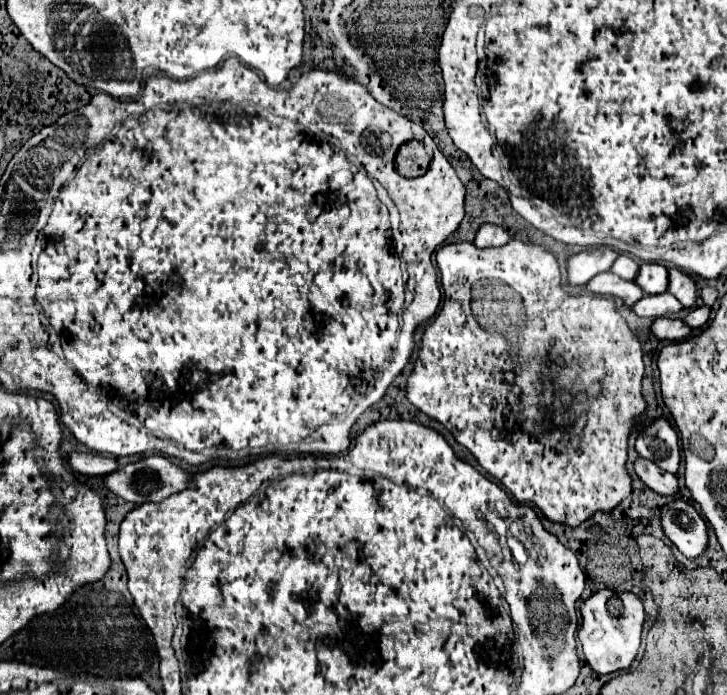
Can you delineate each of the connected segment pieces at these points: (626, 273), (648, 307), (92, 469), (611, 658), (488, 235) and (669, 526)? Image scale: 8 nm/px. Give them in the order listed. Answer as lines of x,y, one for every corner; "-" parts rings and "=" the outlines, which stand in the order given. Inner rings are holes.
621,254
621,256
617,258
617,262
613,264
611,272
617,274
617,276
621,276
621,278
625,278
625,280
633,280
633,278
639,274
639,266
641,266
641,264
639,264
637,260
629,258
627,254
=
663,292
663,294
655,294
655,296
643,296
633,306
633,312
637,316
651,316
651,318
675,316
681,310
683,310
683,304
675,296
671,296
671,292
=
73,452
69,456
69,464
75,472
85,476
107,476
121,468
113,458
105,458
101,454
83,454
83,452
=
599,590
597,594
589,596
581,604
579,610
583,616
583,622
579,628
579,640
581,640
587,664
599,674
611,674
611,672
627,670
633,664
637,650
639,650
639,644
641,644
641,630
643,630
643,622
645,622
641,598
635,596
633,592
623,592
621,604
619,604
615,600
613,590
-
615,612
621,612
621,614
615,616
=
481,224
473,244
477,244
477,248
491,248
491,246
503,246
505,240
509,240
509,234
505,232
503,226
=
675,500
661,510
661,524
667,538
689,560
697,560
707,550
707,524
687,502

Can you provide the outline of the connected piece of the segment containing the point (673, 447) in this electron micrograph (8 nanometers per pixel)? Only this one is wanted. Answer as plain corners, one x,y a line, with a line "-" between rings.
659,418
653,424
645,426
635,442
635,448
641,458
655,462
661,470
671,474
679,472
679,436
665,418

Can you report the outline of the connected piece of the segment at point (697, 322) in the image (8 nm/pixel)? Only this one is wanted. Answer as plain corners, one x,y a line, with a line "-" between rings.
701,306
701,308
693,308
693,310
685,316
685,322
691,324
693,328
701,328
701,326
707,324
709,316
711,316
711,308
709,308
709,306

